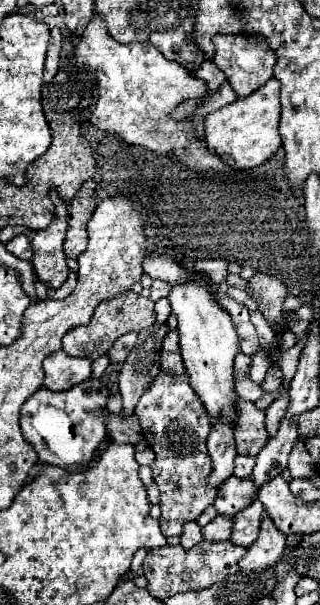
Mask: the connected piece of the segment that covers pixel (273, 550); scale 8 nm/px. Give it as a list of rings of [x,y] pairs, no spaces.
[[[267,514],[261,520],[261,530],[257,542],[247,550],[247,554],[239,560],[239,568],[245,572],[259,572],[265,566],[273,566],[285,550],[285,536],[275,528]]]

